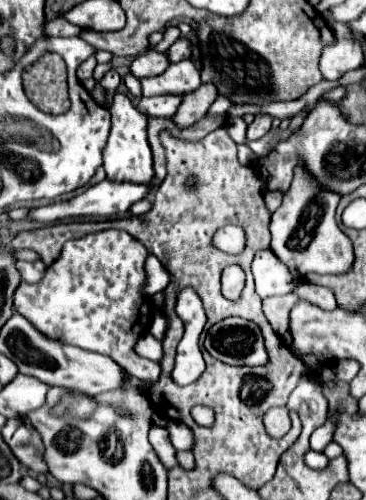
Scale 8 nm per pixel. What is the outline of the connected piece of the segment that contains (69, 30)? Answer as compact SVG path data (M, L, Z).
M57 17L57 19L51 19L51 21L47 21L47 25L45 25L45 33L47 36L52 37L75 37L75 35L79 35L79 27L75 27L75 25L71 25L69 21L65 21L63 17Z

